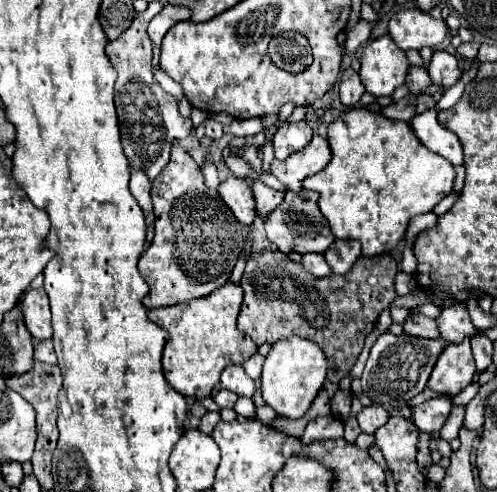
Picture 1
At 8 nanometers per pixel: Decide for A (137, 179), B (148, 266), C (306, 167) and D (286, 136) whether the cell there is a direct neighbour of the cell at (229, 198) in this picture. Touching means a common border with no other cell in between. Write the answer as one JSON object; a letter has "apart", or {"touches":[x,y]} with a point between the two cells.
{"A":"apart","B":{"touches":[230,210]},"C":"apart","D":"apart"}

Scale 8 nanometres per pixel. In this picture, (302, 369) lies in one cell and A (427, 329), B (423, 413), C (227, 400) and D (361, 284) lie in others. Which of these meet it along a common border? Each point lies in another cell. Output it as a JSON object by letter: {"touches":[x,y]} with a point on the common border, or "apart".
{"A":"apart","B":"apart","C":"apart","D":{"touches":[313,342]}}

